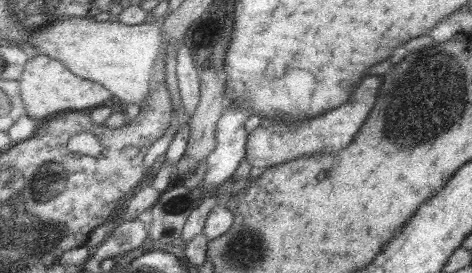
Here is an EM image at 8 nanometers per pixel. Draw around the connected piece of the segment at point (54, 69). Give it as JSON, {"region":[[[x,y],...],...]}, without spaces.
{"region":[[[43,54],[30,56],[27,59],[18,78],[18,91],[24,106],[24,115],[39,121],[48,120],[55,114],[66,111],[93,108],[112,97],[101,84],[75,76],[70,70],[63,68],[59,61]]]}

